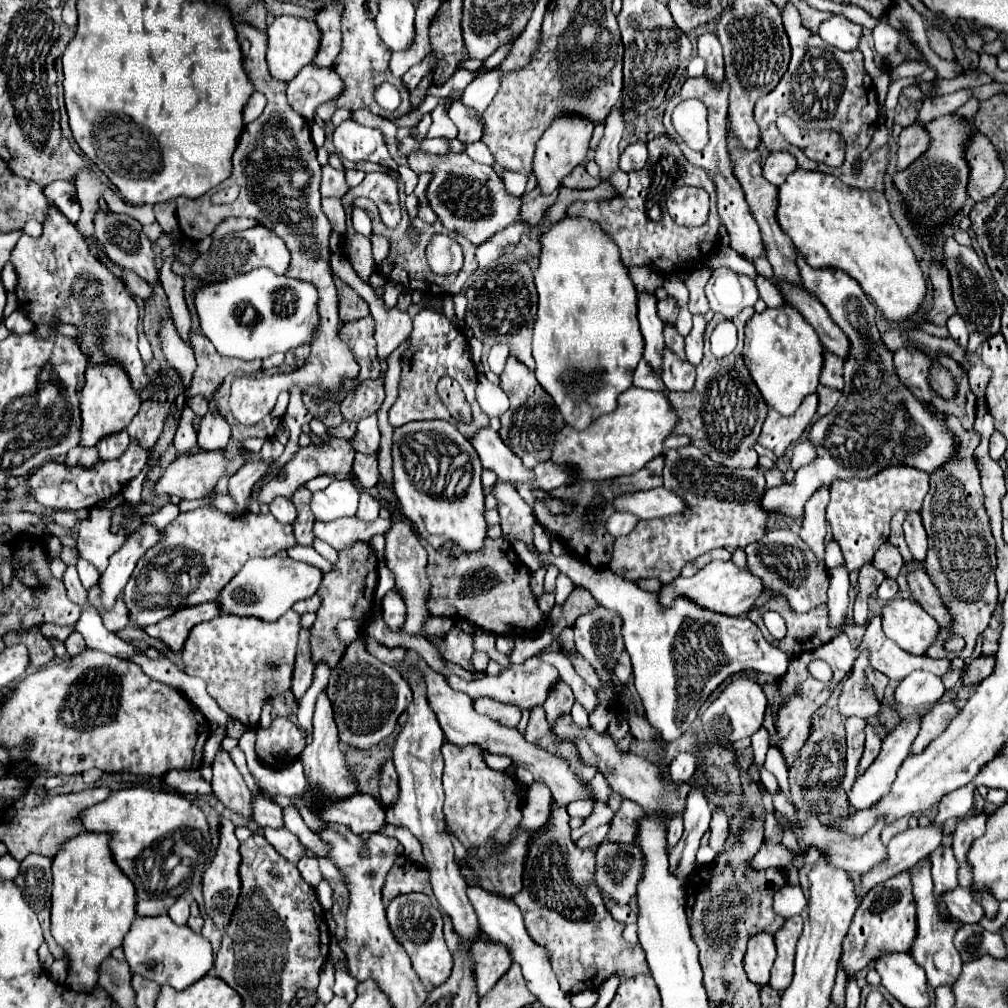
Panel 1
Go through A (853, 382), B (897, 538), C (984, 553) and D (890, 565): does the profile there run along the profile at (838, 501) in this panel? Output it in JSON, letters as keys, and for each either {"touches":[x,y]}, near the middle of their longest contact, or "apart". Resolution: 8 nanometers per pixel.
{"A":{"touches":[879,473]},"B":{"touches":[891,519]},"C":{"touches":[927,493]},"D":{"touches":[877,550]}}

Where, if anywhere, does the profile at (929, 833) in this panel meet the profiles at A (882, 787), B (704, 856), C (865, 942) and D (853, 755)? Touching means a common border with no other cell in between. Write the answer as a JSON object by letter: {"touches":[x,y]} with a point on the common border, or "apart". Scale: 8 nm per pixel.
{"A":"apart","B":"apart","C":{"touches":[882,882]},"D":"apart"}

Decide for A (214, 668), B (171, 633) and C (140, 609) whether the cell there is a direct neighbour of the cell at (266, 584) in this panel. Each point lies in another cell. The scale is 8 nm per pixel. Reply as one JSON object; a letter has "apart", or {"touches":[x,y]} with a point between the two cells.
{"A":{"touches":[257,616]},"B":{"touches":[220,606]},"C":{"touches":[239,571]}}

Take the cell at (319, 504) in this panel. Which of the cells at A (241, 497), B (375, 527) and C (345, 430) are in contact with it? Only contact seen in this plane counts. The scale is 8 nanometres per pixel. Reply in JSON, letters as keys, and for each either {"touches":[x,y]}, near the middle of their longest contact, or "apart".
{"A":"apart","B":{"touches":[335,519]},"C":"apart"}

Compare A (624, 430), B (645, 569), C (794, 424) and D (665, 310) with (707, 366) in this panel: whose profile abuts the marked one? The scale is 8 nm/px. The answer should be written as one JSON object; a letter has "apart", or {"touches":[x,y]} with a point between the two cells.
{"A":{"touches":[675,410]},"B":{"touches":[718,462]},"C":{"touches":[761,425]},"D":"apart"}

